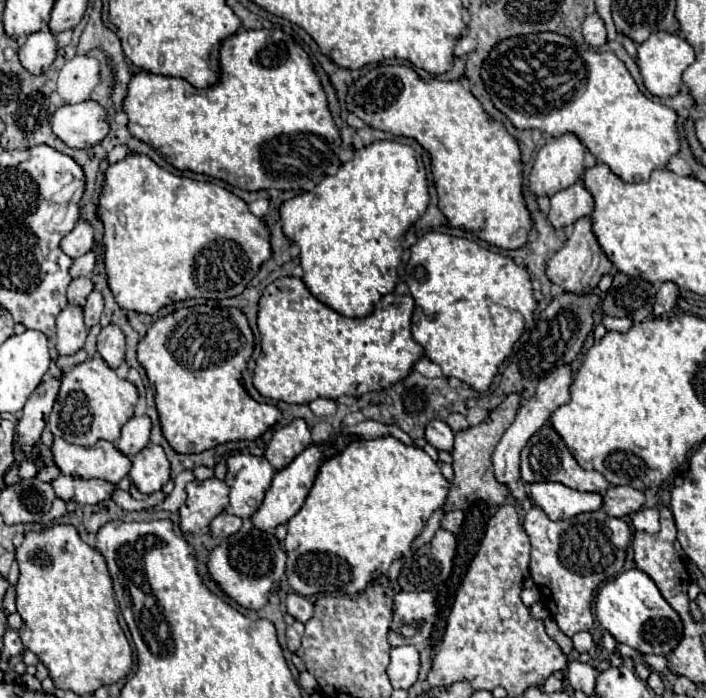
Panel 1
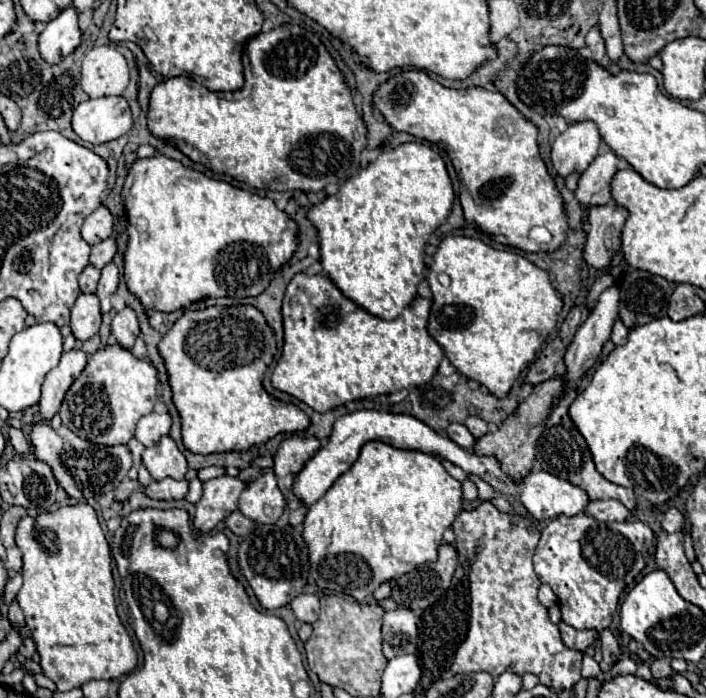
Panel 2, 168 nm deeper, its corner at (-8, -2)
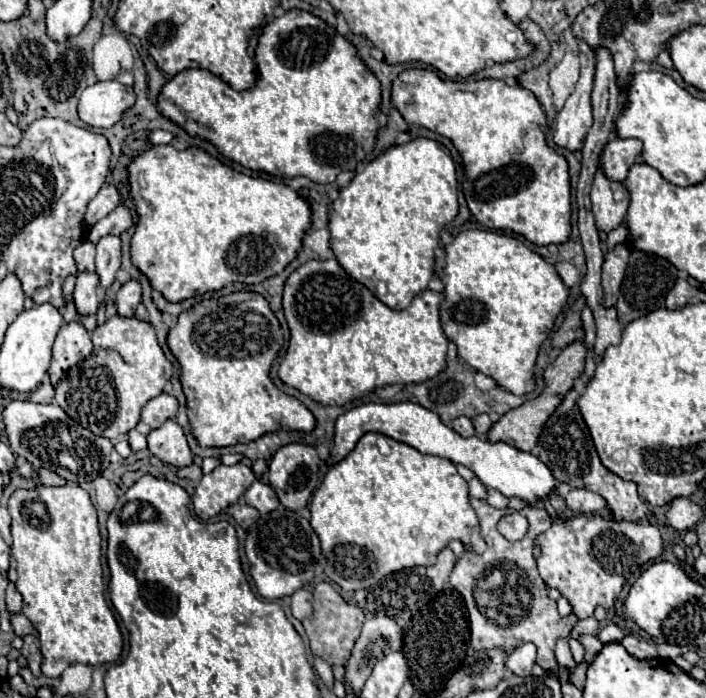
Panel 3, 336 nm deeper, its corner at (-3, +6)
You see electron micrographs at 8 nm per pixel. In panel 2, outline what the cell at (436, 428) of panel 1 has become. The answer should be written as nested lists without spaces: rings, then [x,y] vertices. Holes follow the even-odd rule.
[[[450,423],[448,429],[446,429],[446,435],[448,435],[454,443],[458,443],[460,447],[464,447],[464,449],[472,449],[474,443],[476,443],[476,439],[474,439],[472,433],[468,431],[468,427],[462,425],[462,423]]]

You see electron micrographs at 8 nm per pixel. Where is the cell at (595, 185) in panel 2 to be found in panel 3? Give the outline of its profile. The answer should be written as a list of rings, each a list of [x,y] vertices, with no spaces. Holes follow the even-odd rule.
[[[613,137],[605,145],[605,149],[599,157],[605,177],[611,181],[623,181],[627,177],[629,167],[635,163],[639,153],[641,153],[641,141]]]

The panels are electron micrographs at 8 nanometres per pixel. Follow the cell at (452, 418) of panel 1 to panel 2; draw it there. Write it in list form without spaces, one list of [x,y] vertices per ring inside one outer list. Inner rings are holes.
[[[468,417],[464,425],[470,429],[470,433],[472,433],[476,439],[480,439],[482,435],[488,433],[488,425],[486,425],[480,417]]]

